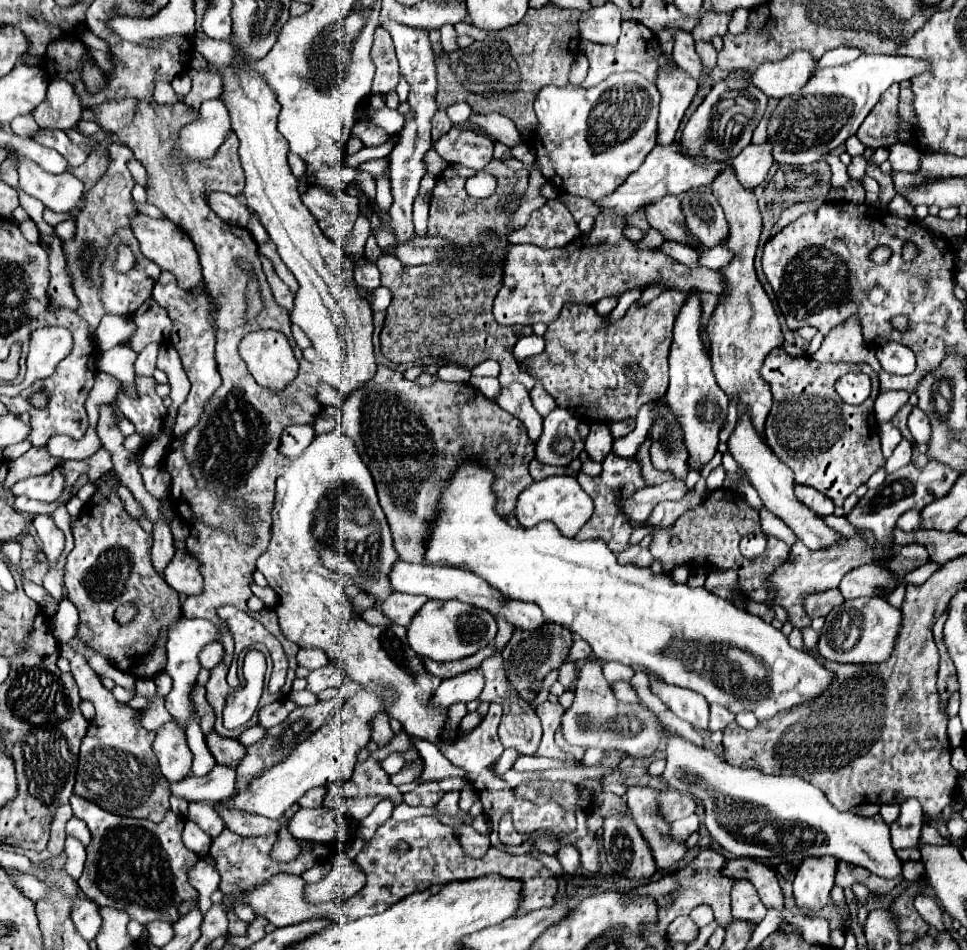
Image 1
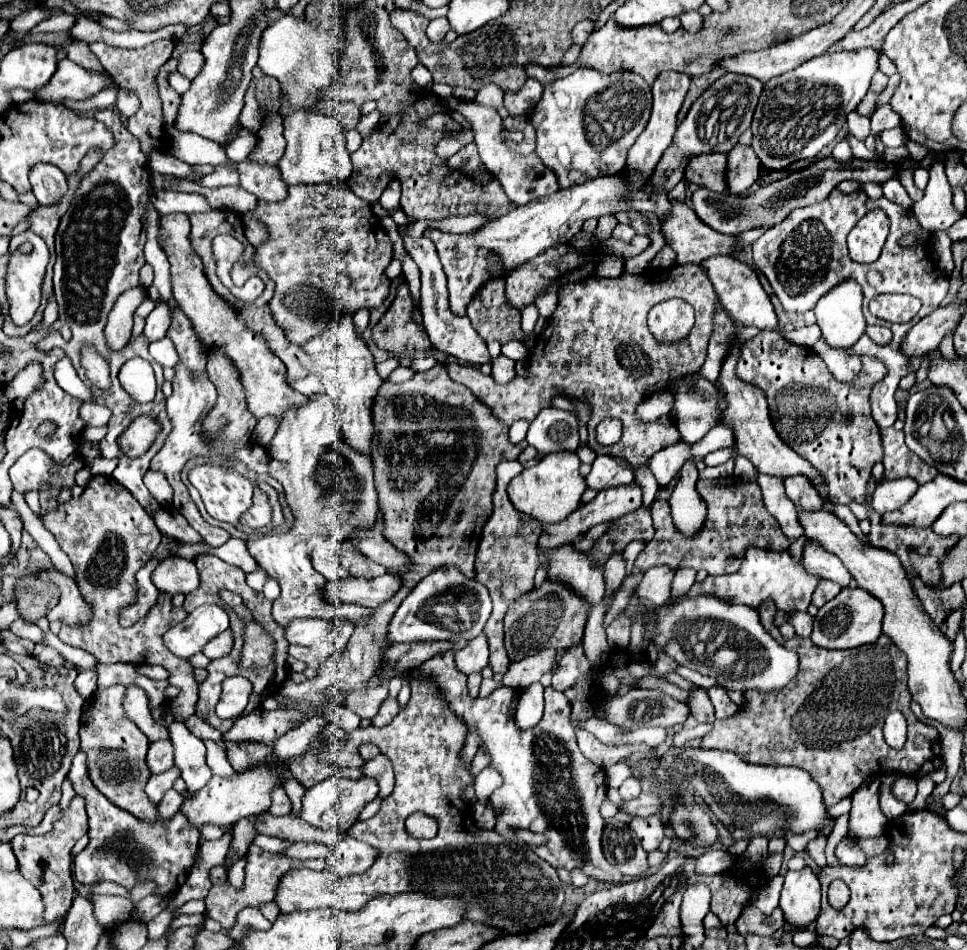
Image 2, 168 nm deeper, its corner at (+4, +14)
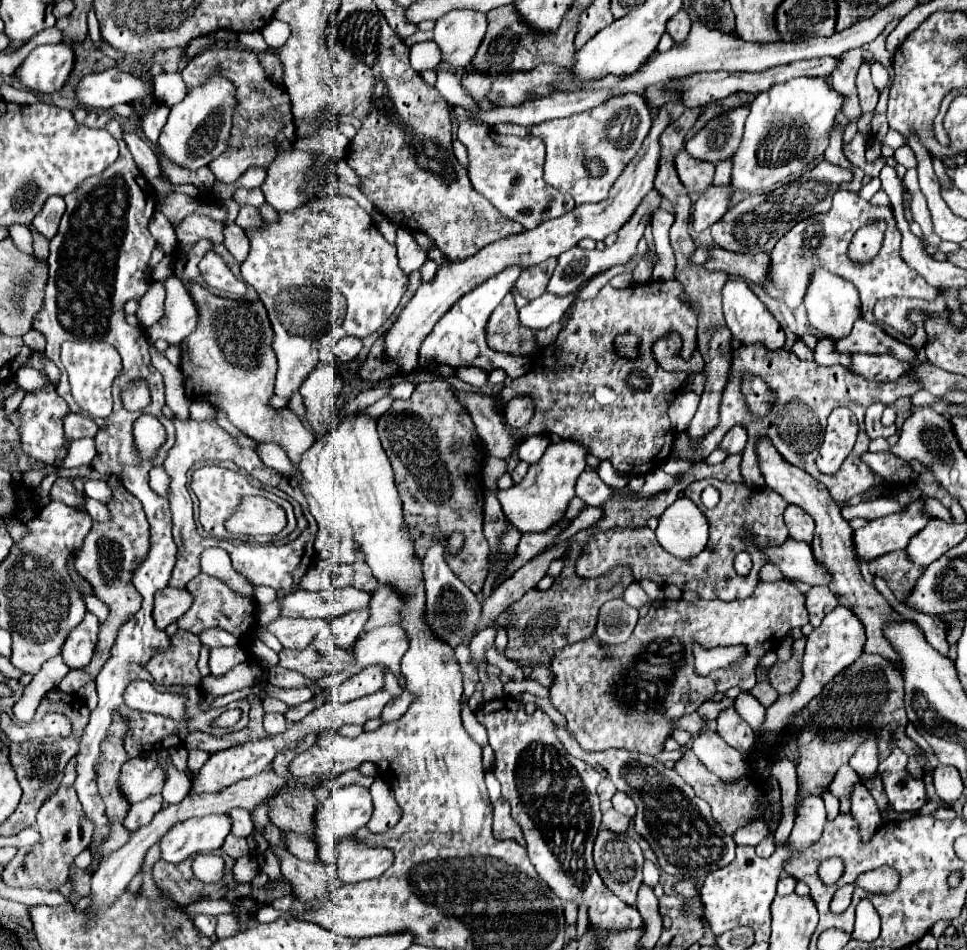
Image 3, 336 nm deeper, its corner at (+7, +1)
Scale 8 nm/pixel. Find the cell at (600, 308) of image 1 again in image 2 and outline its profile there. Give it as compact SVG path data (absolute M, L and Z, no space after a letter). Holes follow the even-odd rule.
M618 224L612 232L612 238L618 240L630 240L630 238L634 238L634 236L636 236L636 232L634 232L634 228L628 226L628 224Z

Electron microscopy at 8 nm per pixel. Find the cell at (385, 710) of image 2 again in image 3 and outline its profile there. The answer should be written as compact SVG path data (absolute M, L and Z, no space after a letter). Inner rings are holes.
M403 691L403 695L401 695L399 699L389 701L389 703L385 705L385 709L383 709L383 713L381 713L381 721L383 721L383 723L397 721L397 719L407 711L409 703L411 703L411 695L409 695L407 691Z

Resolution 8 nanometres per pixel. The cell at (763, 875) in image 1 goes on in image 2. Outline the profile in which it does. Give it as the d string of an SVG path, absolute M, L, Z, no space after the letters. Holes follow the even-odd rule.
M712 848L696 860L696 870L702 876L714 876L730 870L734 866L734 856L730 856L724 848Z

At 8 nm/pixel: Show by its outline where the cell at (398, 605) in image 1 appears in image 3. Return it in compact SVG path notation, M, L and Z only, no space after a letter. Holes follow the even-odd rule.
M343 587L335 591L299 591L283 595L281 617L305 617L305 619L325 619L331 621L349 611L367 609L371 593Z

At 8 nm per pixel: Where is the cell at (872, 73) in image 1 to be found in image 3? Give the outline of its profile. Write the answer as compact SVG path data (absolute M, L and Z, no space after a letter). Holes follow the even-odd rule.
M797 77L759 93L747 117L739 153L733 159L731 181L735 189L767 189L791 175L803 175L823 157L831 129L843 107L845 95L835 91L825 77Z

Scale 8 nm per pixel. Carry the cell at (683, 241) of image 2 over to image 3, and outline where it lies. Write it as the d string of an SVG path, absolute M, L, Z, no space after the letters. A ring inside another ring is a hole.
M707 247L709 259L703 263L707 271L721 271L729 277L743 277L755 285L763 283L763 277L767 275L767 253L731 253L719 247Z

